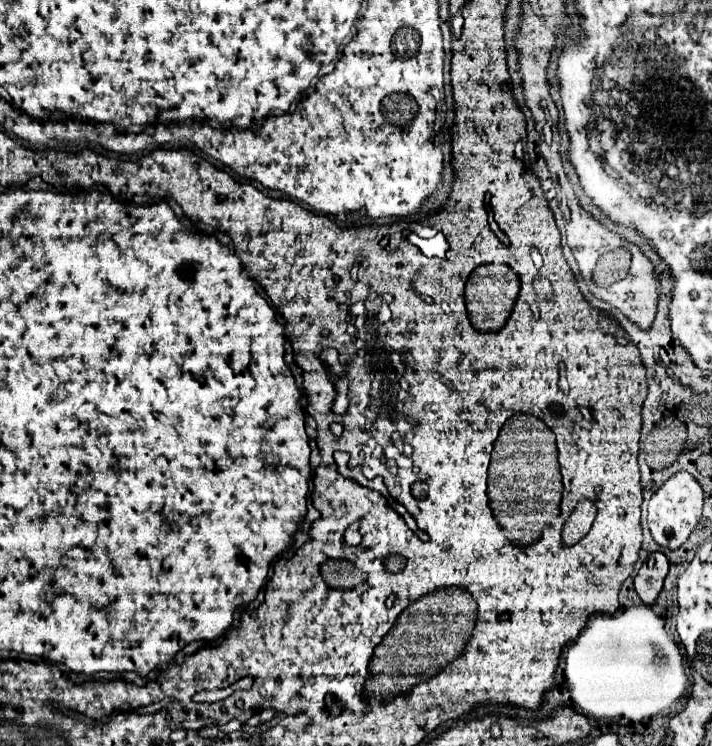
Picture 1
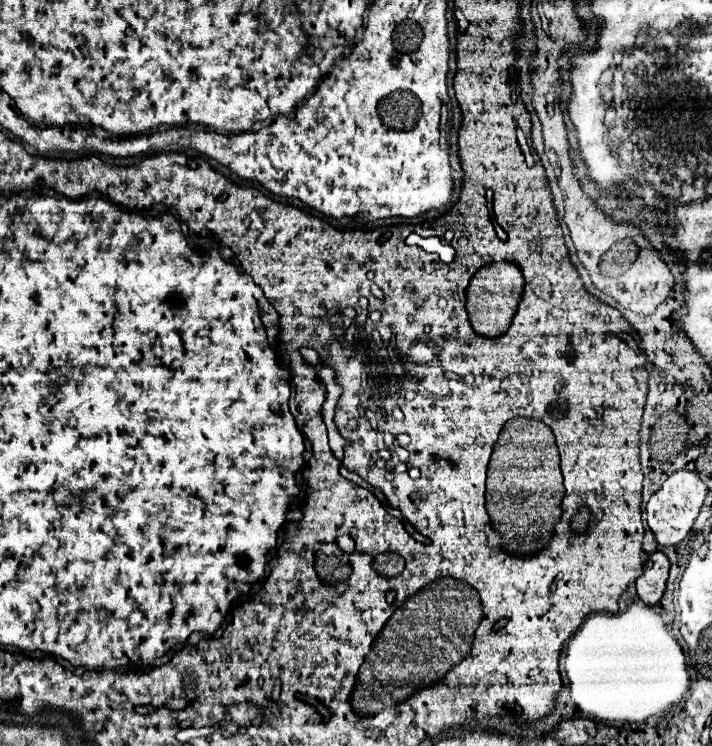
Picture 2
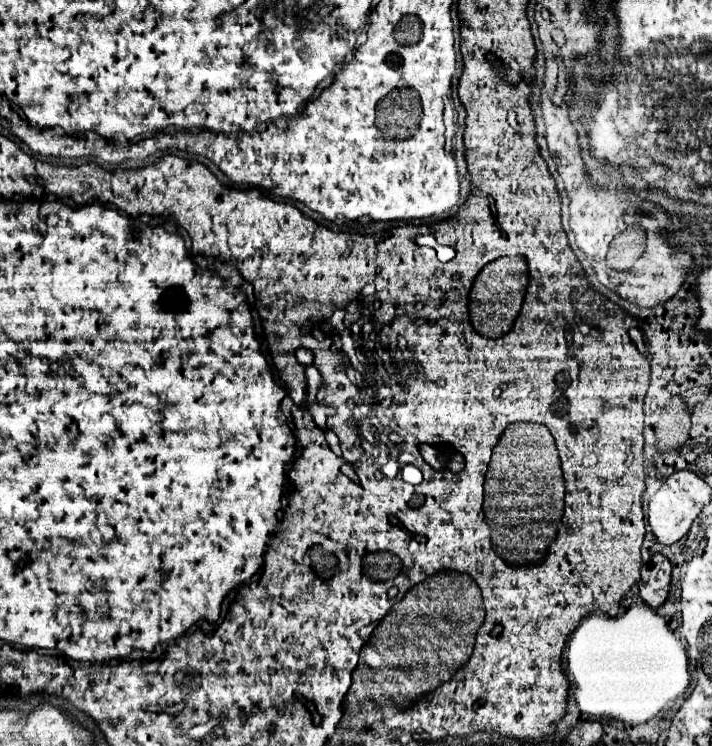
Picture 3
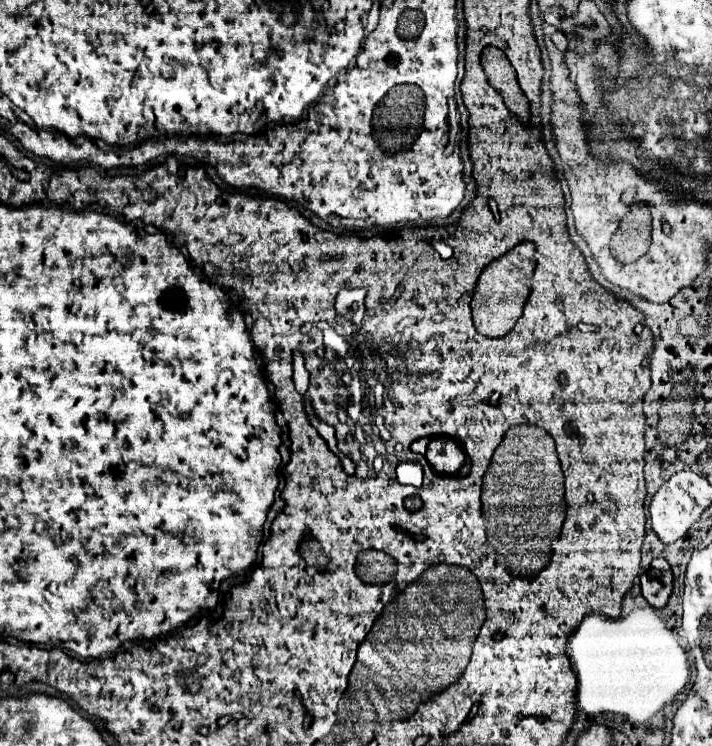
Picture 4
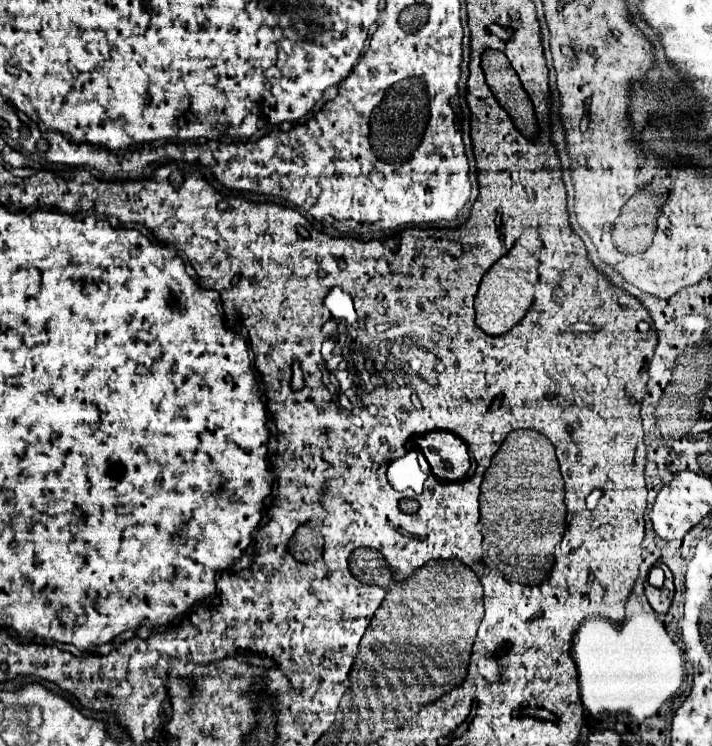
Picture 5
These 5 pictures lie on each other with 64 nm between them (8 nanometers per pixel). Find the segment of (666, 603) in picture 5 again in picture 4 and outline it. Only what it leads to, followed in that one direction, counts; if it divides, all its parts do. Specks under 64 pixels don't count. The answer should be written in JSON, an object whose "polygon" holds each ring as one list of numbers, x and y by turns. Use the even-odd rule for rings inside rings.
{"polygon":[[664,558,652,560,652,568,660,572,660,578,650,578,648,574,640,576,642,596,652,608,664,608,672,592,672,570]]}

